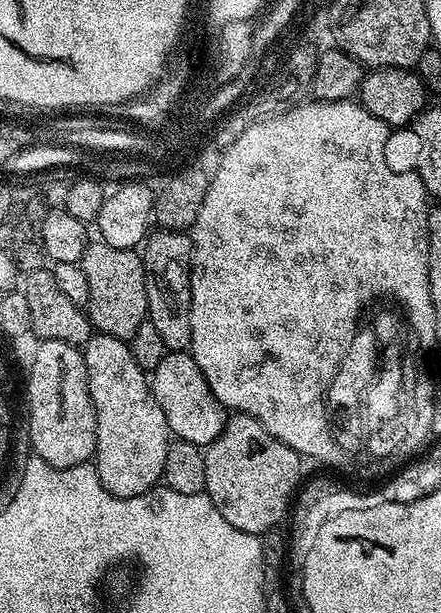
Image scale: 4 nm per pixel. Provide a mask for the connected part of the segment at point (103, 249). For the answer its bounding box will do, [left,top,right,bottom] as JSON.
[80,240,149,340]

